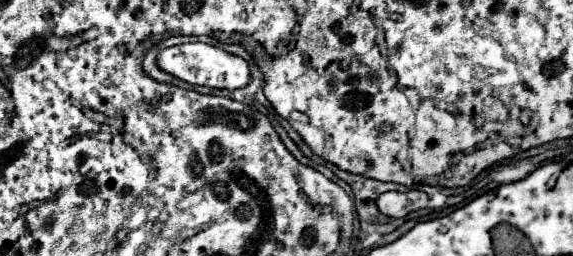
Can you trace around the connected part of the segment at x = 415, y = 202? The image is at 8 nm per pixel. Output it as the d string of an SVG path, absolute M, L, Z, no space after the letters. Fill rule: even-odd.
M411 189L411 191L405 191L405 193L387 191L387 193L379 195L379 199L377 199L379 211L387 217L405 217L411 211L427 207L427 203L429 203L427 193L423 193L419 189Z

